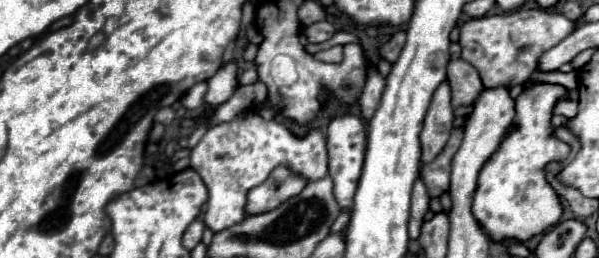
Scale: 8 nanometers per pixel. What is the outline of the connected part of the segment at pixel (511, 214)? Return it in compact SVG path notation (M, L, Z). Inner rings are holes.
M545 83L527 85L525 93L521 93L517 97L517 107L515 107L517 129L511 131L501 141L499 149L489 157L489 161L483 165L483 169L479 173L479 183L475 189L471 211L473 211L473 217L483 225L485 233L491 235L495 241L501 241L507 237L527 241L533 235L545 231L549 225L555 225L563 213L561 203L559 203L559 195L545 181L545 165L549 161L559 161L559 159L565 159L569 155L569 145L565 145L563 141L553 137L553 125L551 125L553 103L557 99L563 99L563 97L567 97L567 89L561 85L545 85Z

